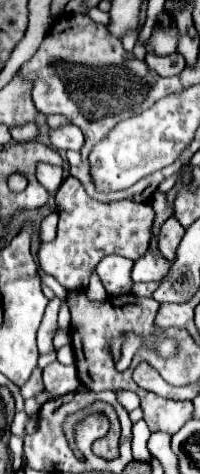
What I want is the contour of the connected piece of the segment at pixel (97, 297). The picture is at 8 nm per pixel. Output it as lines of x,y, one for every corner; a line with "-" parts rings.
95,272
91,274
91,282
89,282
89,286
87,286
85,292
87,292
87,296
89,296
91,302
103,302
103,300
107,298
107,292
105,292
105,288
101,286
101,280
97,278

